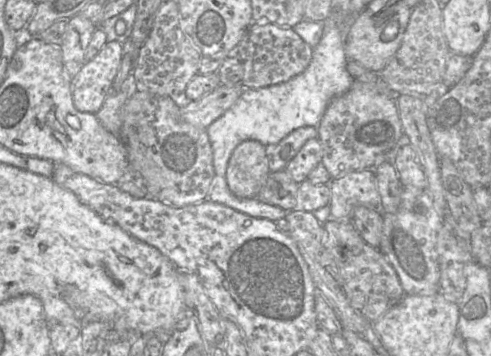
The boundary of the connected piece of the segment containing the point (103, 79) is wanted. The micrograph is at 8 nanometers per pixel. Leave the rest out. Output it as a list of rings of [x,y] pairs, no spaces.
[[[118,41],[106,42],[98,54],[87,60],[72,82],[74,107],[80,112],[96,114],[112,91],[113,81],[123,58],[123,45]]]

